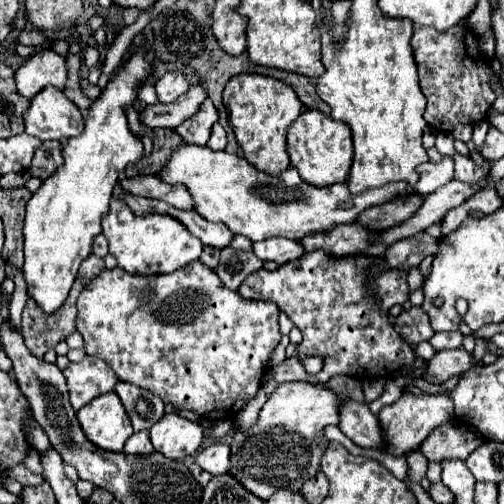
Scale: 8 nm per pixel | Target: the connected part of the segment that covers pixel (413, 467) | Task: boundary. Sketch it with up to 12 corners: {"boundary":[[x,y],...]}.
{"boundary":[[420,450],[406,454],[408,476],[414,482],[426,476],[428,460]]}

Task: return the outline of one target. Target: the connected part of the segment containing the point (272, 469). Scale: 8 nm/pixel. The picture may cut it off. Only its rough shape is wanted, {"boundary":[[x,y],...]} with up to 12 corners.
{"boundary":[[280,384],[230,442],[230,476],[268,500],[320,470],[340,398]]}

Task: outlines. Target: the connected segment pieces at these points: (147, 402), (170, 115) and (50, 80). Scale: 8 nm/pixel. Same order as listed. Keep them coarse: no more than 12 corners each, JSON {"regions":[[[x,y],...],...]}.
{"regions":[[[118,382],[134,432],[164,416],[164,402],[144,388]],[[194,84],[170,104],[140,110],[140,124],[172,128],[200,108],[208,94]],[[38,50],[14,74],[16,90],[34,98],[44,86],[64,90],[66,58]]]}

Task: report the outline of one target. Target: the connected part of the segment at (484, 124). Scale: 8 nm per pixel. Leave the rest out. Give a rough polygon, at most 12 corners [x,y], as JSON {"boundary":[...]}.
{"boundary":[[480,120],[474,124],[474,144],[480,150],[488,128],[488,120]]}

